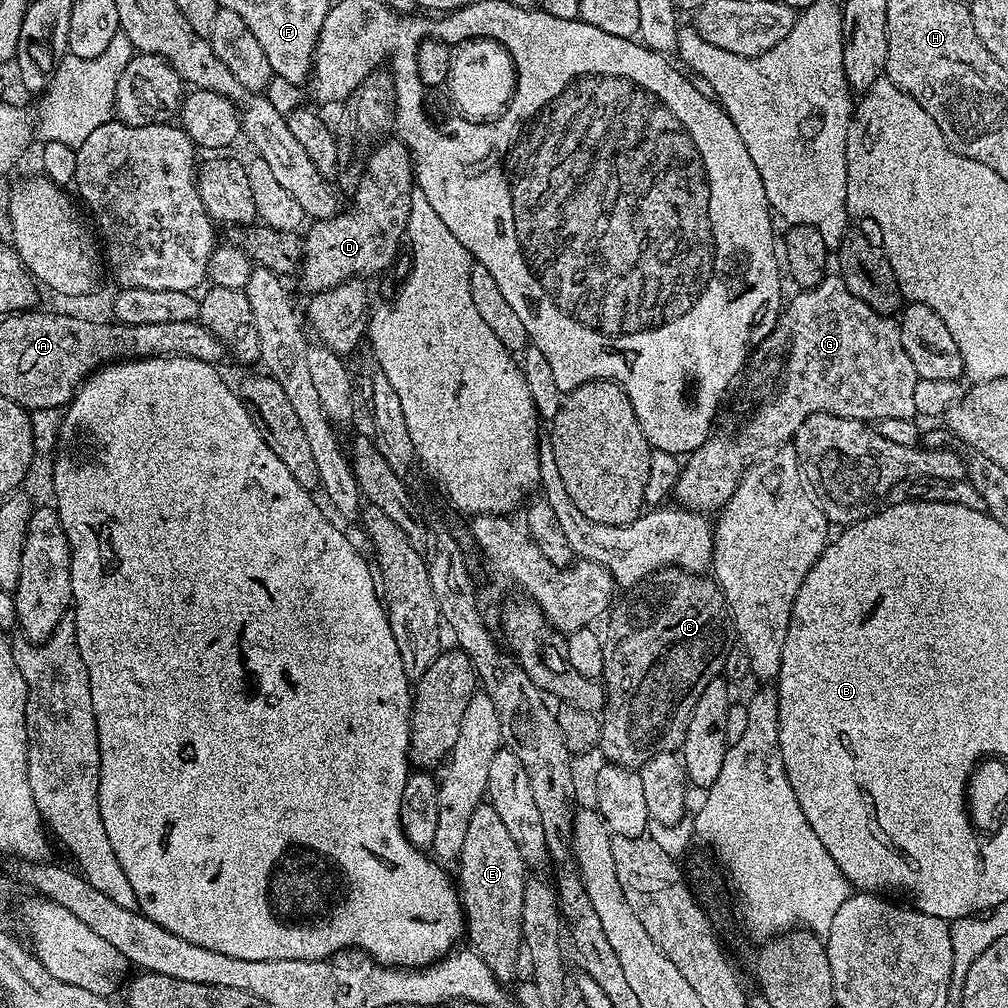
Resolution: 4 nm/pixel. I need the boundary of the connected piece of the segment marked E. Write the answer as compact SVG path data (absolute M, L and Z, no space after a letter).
M491 803L479 804L474 814L470 814L470 827L466 830L466 842L462 842L459 868L458 891L460 905L464 907L467 943L501 982L515 981L516 959L522 956L520 923L526 865L522 854L518 854L514 838L510 838L502 818L498 818L498 810L494 810Z

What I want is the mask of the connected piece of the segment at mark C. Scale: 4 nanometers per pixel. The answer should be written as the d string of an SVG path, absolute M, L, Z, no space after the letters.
M660 568L644 580L632 585L611 609L608 633L603 633L604 674L606 689L604 711L600 722L599 751L610 764L640 769L659 752L683 749L686 726L694 714L694 702L702 698L702 690L721 675L728 651L734 648L734 629L728 604L722 590L711 575L687 572L685 568Z

